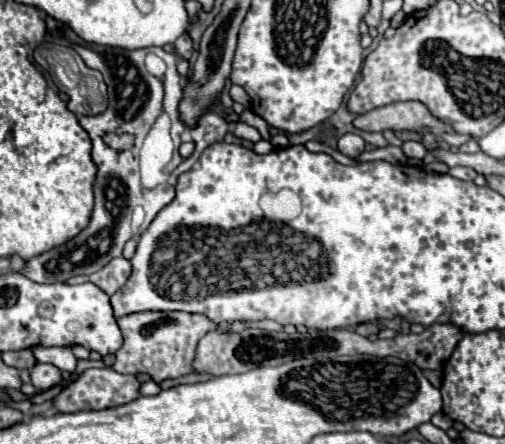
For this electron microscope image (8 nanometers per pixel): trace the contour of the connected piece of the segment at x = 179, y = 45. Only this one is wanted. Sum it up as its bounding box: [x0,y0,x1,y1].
[175,35,193,59]

